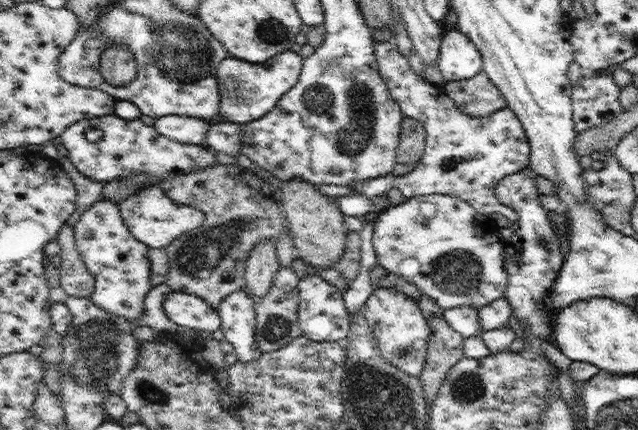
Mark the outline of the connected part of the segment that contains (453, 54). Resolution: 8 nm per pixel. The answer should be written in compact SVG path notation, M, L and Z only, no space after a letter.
M447 30L441 37L438 67L445 81L470 79L483 70L482 56L463 32Z

